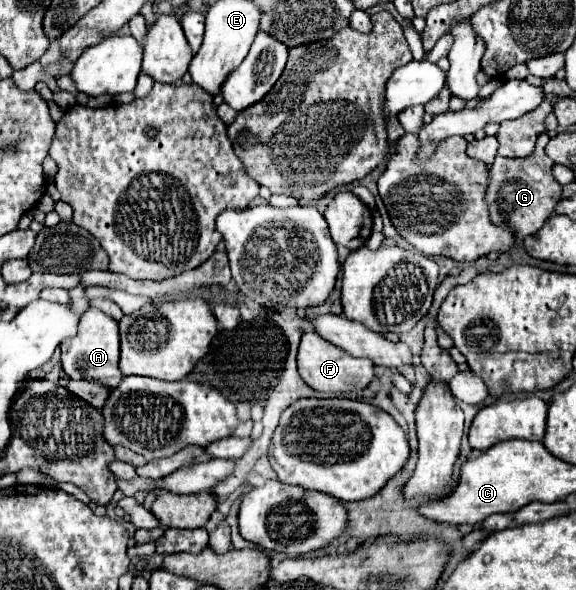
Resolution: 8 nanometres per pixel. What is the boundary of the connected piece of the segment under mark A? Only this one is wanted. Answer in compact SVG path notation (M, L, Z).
M89 308L81 314L77 334L61 342L61 364L69 378L73 380L99 380L109 388L115 388L123 374L119 370L119 328L113 318L97 308Z

